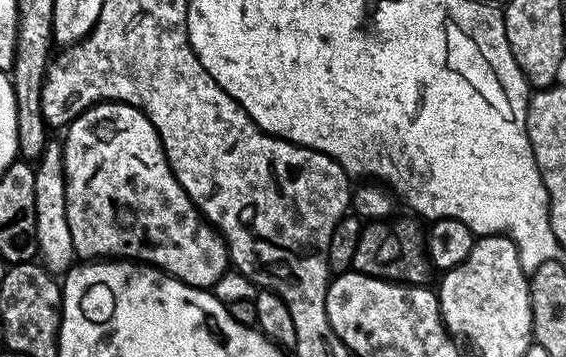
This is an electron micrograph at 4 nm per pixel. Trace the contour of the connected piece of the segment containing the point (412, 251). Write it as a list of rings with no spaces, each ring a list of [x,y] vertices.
[[[397,218],[369,221],[362,226],[359,245],[355,248],[355,261],[352,270],[362,271],[364,275],[387,279],[391,283],[428,284],[431,264],[425,248],[426,232],[423,227],[420,227],[422,224],[416,218]]]

